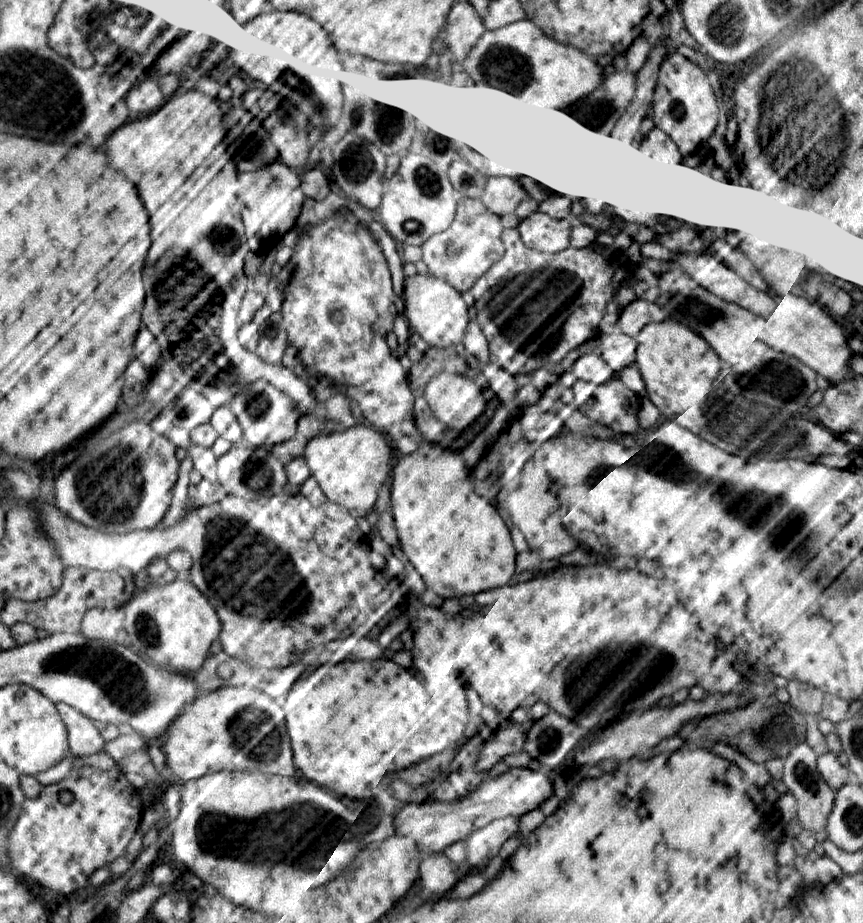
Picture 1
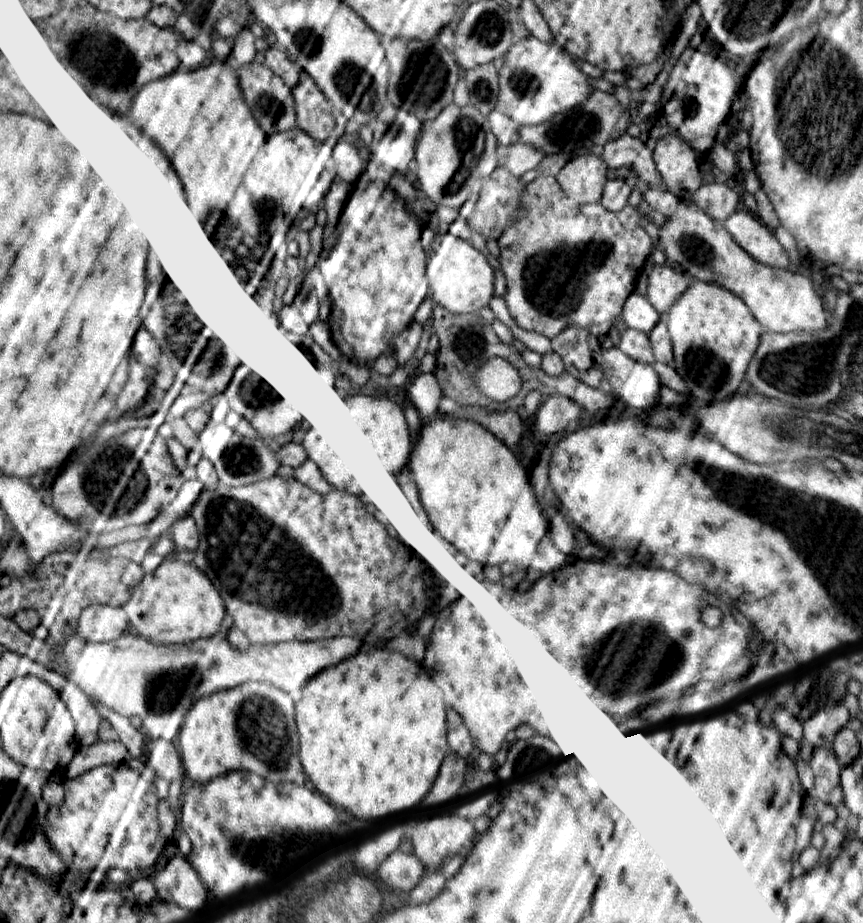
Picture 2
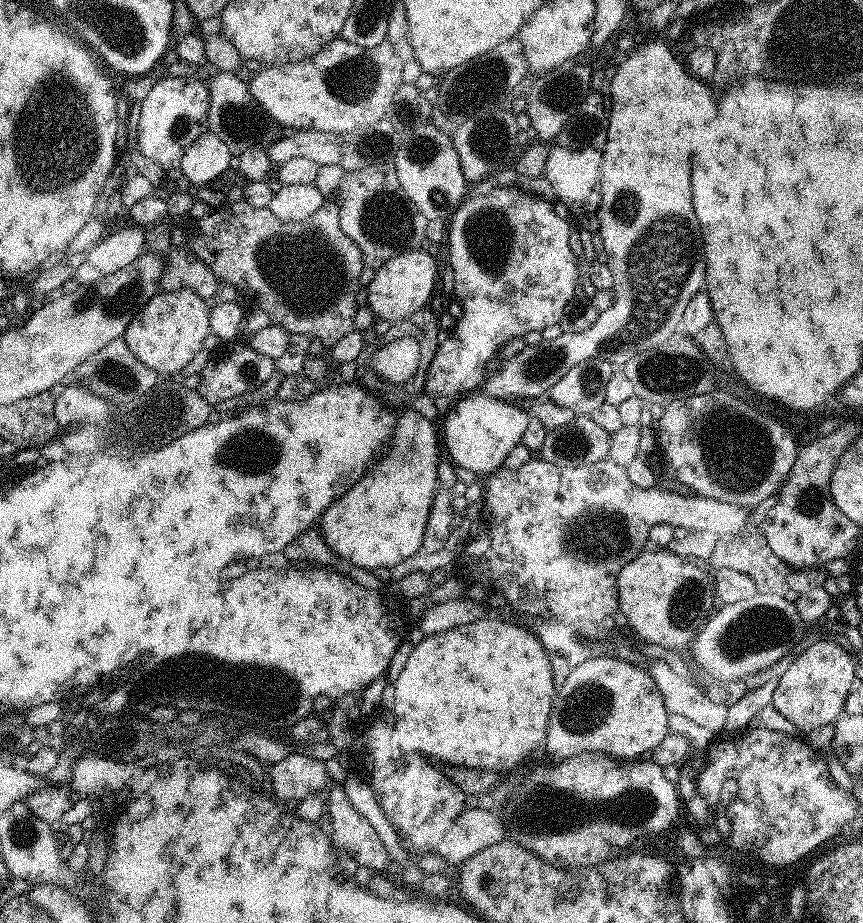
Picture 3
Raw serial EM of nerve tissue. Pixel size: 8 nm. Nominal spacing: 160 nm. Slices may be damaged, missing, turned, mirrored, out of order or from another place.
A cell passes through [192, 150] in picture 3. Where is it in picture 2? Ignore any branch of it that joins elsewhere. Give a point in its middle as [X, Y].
[680, 173]

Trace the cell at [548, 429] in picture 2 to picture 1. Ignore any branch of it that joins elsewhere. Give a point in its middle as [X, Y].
[538, 426]

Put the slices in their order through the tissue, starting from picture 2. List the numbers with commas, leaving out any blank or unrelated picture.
2, 1, 3

